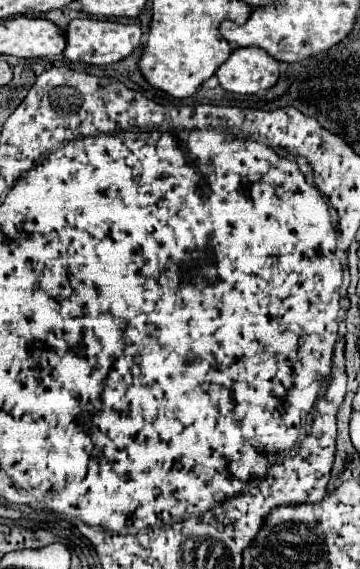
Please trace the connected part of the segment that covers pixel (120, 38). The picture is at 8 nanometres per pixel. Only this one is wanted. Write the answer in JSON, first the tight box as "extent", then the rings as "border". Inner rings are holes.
{"extent":[65,17,141,65],"border":[[[79,17],[73,19],[65,31],[67,47],[65,57],[71,61],[83,61],[91,65],[111,65],[125,57],[129,57],[141,45],[141,27],[135,23],[117,23],[93,17]]]}

